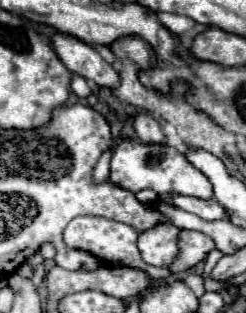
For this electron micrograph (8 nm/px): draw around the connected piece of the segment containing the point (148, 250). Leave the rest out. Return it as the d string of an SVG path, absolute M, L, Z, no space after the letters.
M172 223L156 225L141 233L137 245L143 260L154 266L169 266L178 255L178 237L180 229Z

